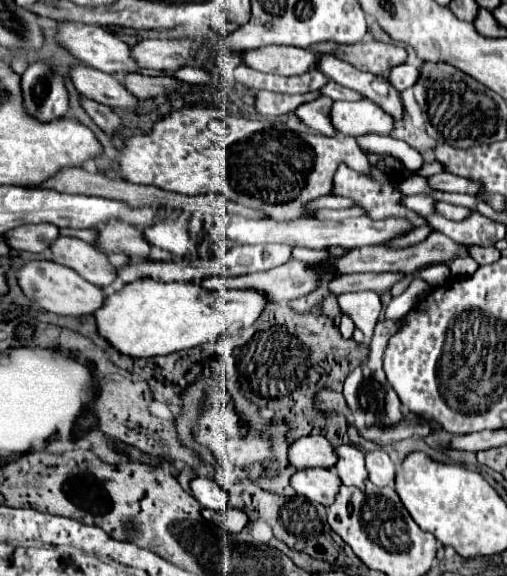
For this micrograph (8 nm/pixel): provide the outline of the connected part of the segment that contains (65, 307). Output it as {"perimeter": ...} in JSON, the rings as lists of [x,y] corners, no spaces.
{"perimeter":[[[33,259],[27,261],[17,275],[17,283],[21,287],[21,291],[37,303],[37,307],[53,311],[57,315],[87,315],[97,311],[103,305],[105,293],[91,285],[89,281],[85,281],[81,275],[77,275],[73,269],[69,267],[61,267],[59,263],[47,261],[47,259]]]}

